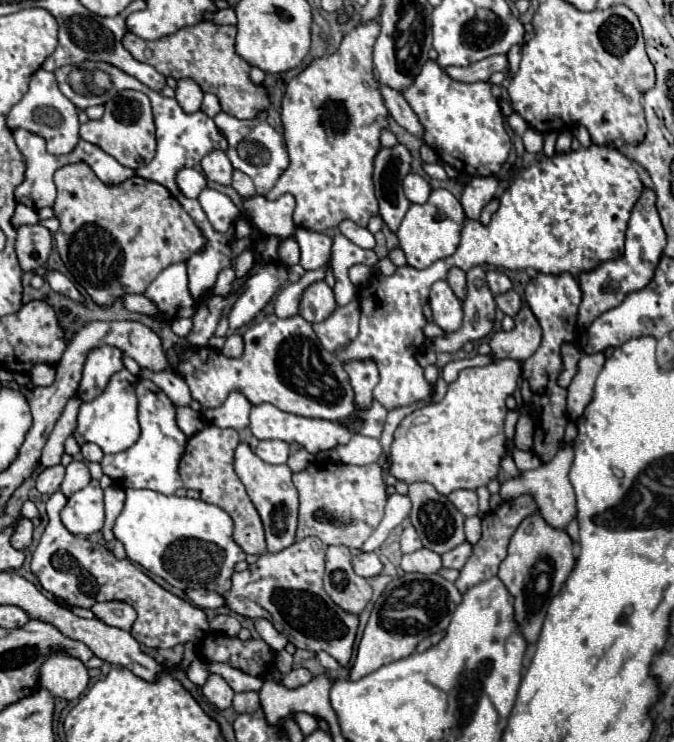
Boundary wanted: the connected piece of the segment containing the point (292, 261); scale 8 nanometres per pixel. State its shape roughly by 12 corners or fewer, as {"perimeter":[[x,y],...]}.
{"perimeter":[[279,242],[279,260],[287,268],[299,264],[299,244]]}

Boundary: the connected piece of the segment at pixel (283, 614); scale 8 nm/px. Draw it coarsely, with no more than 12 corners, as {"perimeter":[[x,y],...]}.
{"perimeter":[[319,538],[233,574],[231,612],[341,666],[359,618],[323,590]]}

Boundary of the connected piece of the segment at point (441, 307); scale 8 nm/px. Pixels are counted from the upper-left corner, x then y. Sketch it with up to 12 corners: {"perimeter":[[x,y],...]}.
{"perimeter":[[445,280],[431,286],[433,322],[455,332],[463,322],[463,302]]}

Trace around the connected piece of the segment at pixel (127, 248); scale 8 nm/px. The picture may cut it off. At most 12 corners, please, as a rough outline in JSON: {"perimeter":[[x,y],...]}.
{"perimeter":[[55,172],[57,252],[101,308],[207,238],[161,184]]}

